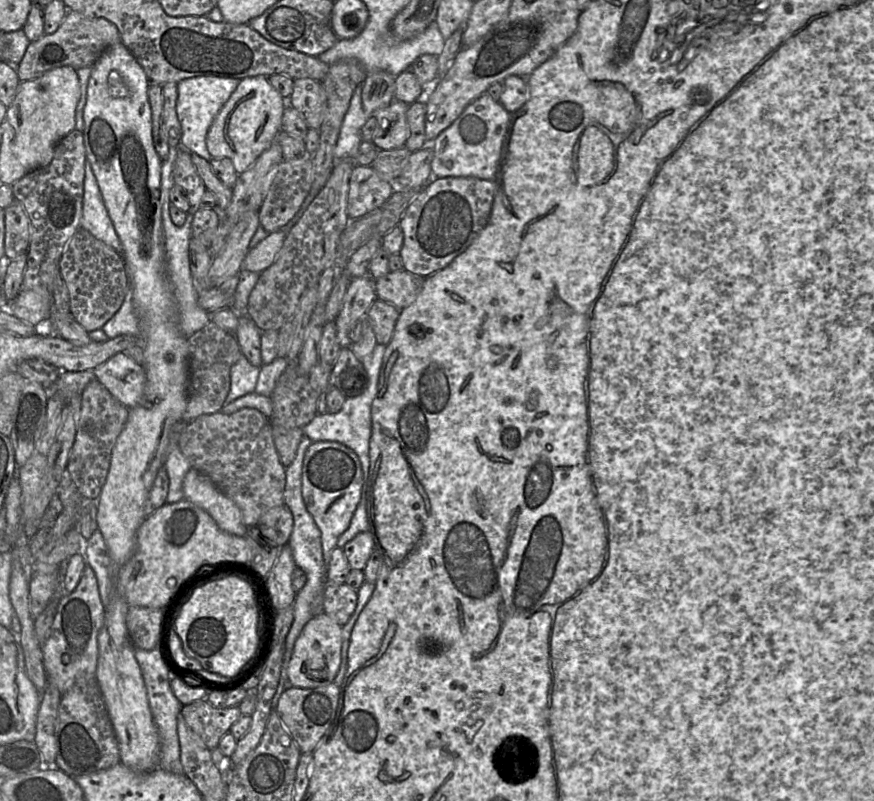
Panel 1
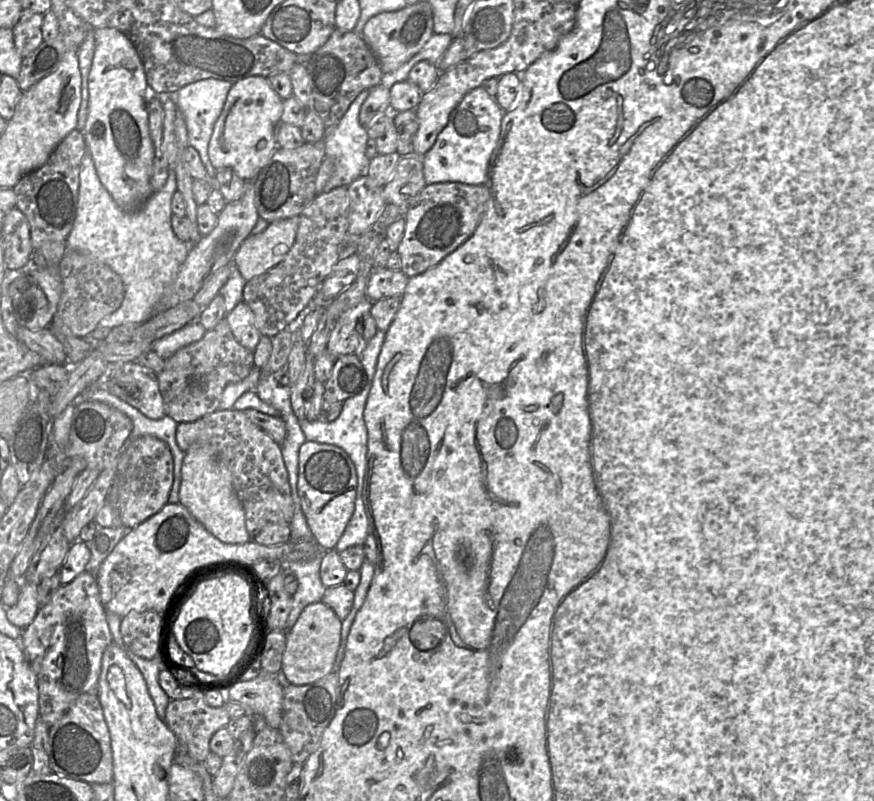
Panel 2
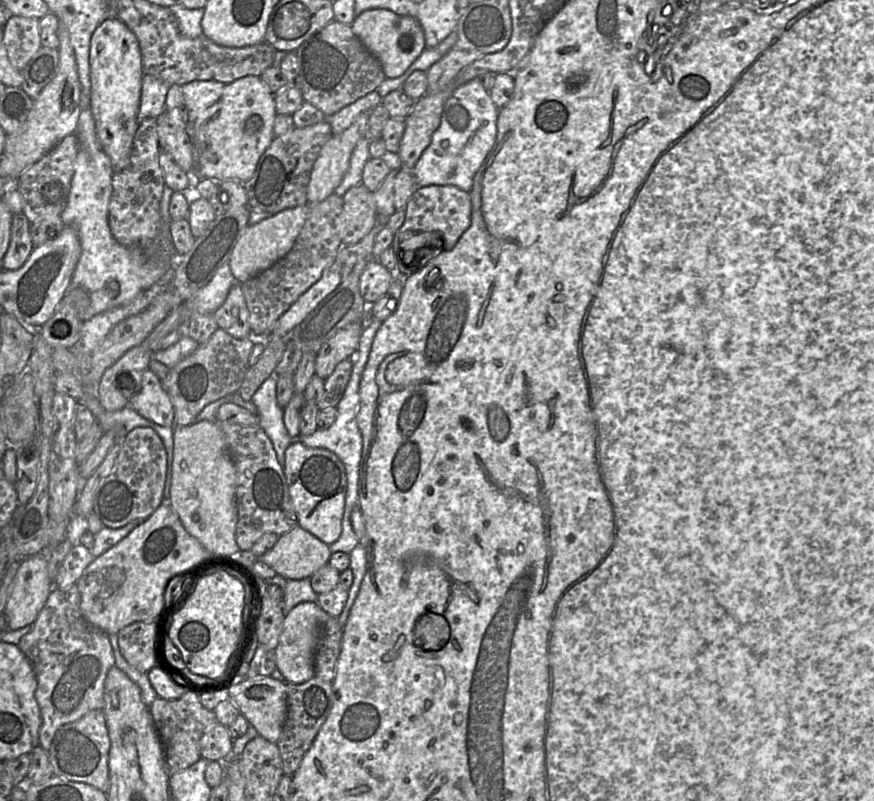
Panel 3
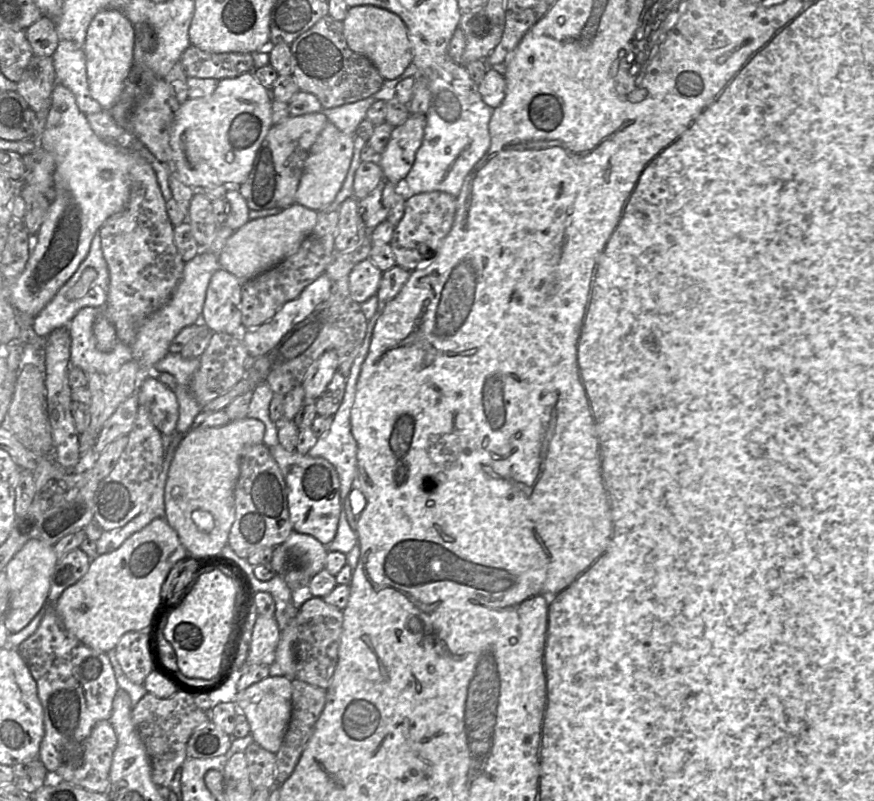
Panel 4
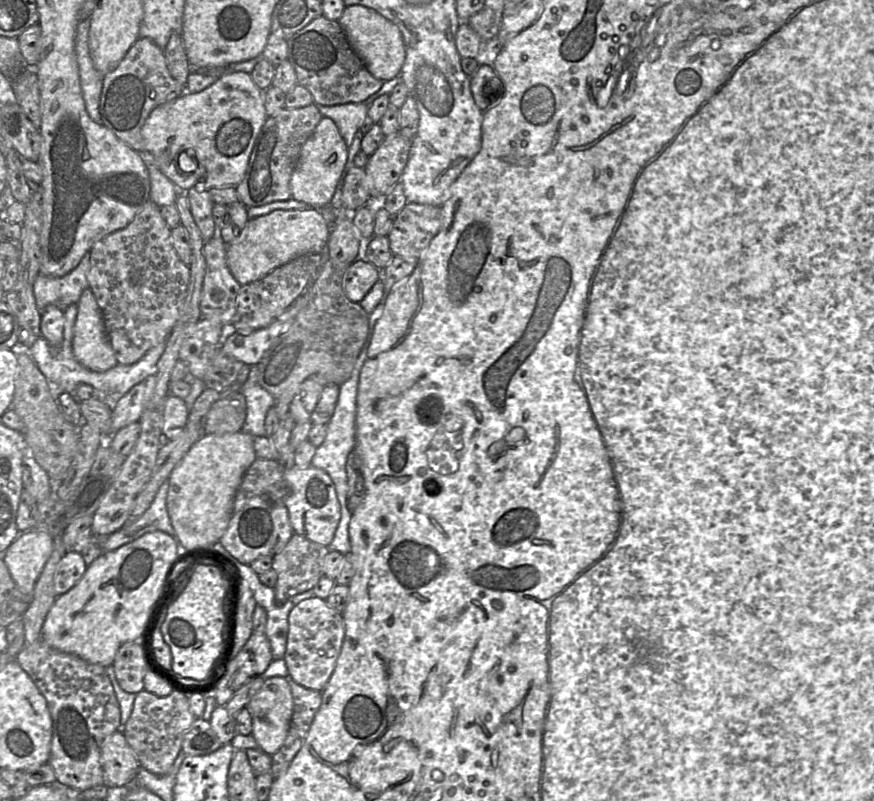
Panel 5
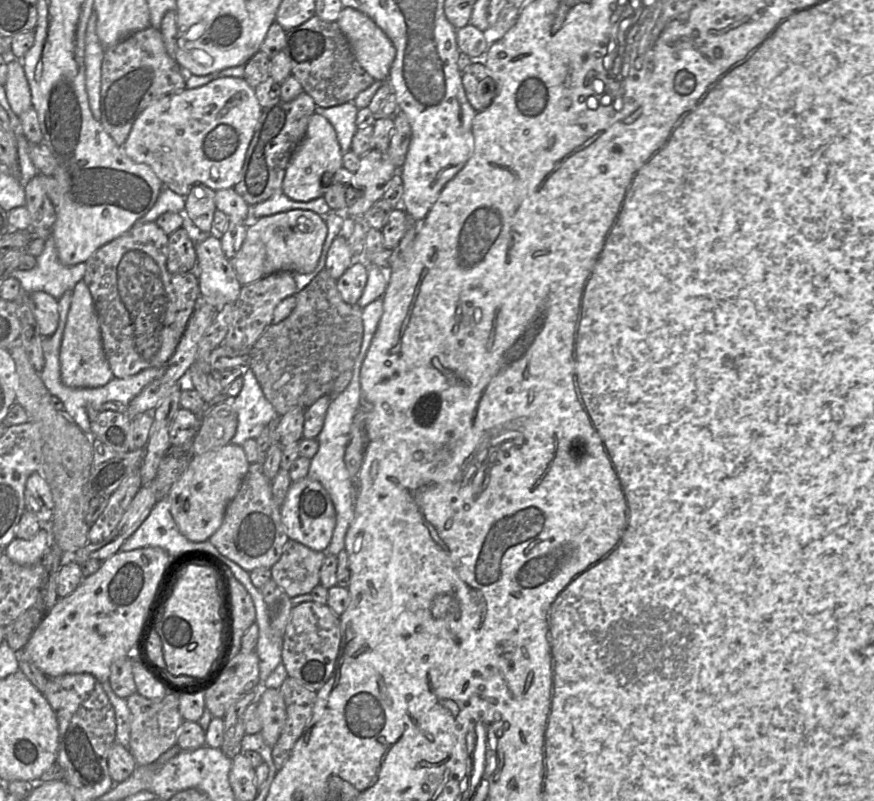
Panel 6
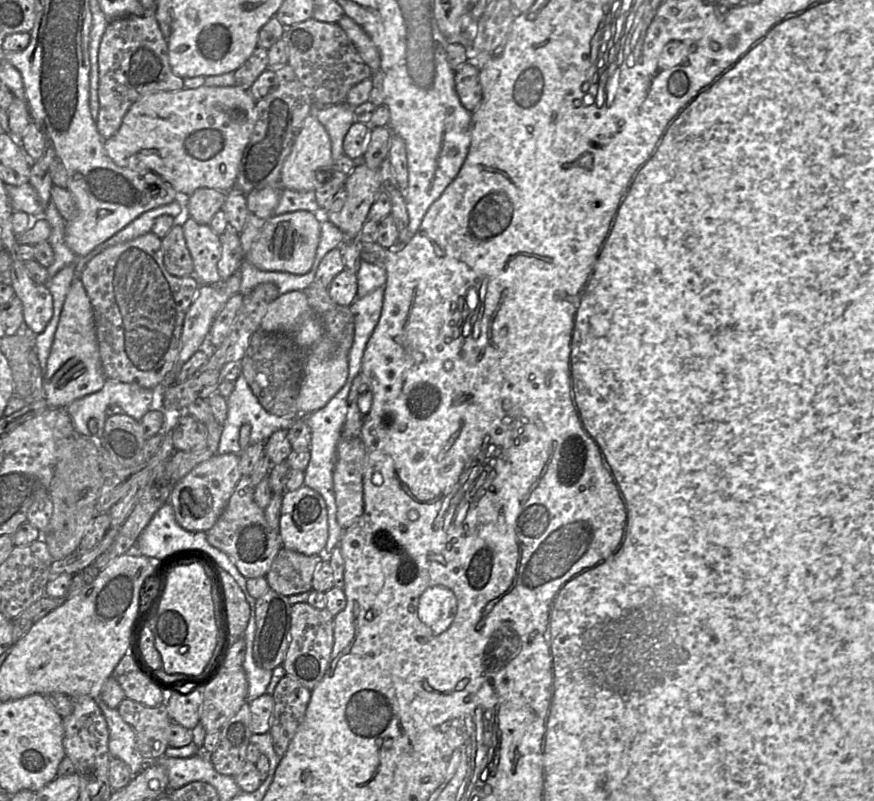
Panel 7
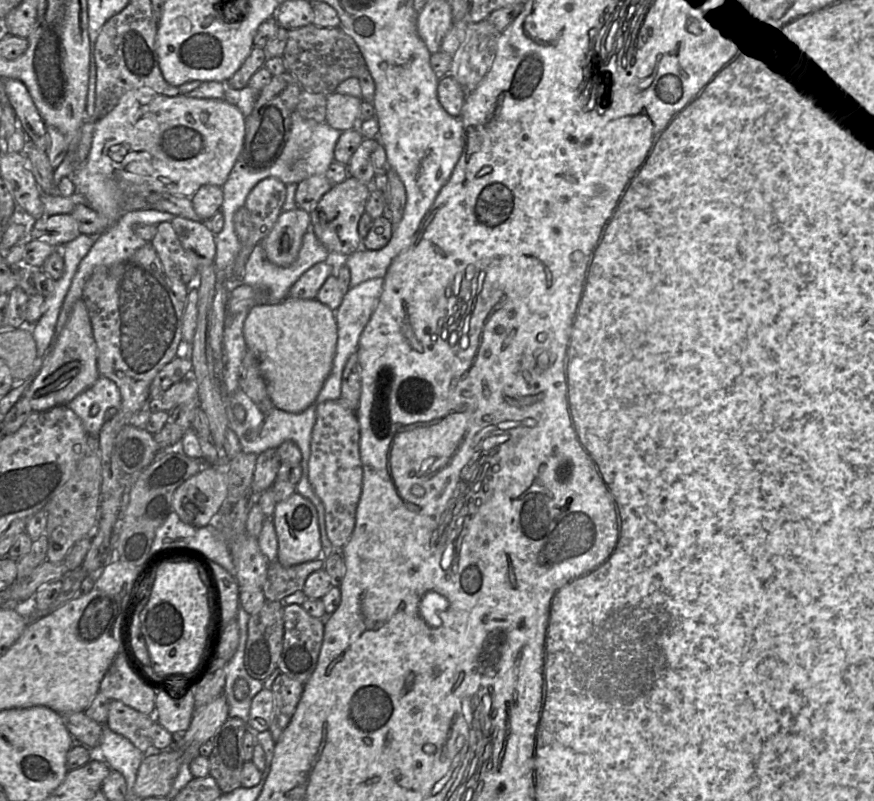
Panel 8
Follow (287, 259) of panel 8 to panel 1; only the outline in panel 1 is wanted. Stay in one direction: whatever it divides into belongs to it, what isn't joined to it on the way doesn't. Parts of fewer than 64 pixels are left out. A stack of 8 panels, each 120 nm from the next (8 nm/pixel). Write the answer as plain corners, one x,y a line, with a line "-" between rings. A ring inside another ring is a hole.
283,230
269,233
265,239
248,251
243,260
243,269
261,273
271,266
282,249
286,236

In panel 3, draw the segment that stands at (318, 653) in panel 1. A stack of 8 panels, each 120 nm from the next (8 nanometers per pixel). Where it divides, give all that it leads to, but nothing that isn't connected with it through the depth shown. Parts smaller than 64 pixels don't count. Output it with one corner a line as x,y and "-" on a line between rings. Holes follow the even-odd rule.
303,602
295,606
285,617
283,628
275,648
276,667
287,683
301,684
315,676
314,657
319,639
319,627
329,617
317,602

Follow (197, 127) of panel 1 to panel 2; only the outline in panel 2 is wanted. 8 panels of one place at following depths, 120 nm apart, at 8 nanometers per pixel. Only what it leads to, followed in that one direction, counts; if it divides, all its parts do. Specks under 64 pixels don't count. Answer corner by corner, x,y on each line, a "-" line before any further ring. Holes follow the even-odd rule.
208,78
198,80
180,88
174,95
177,109
182,114
188,132
188,144
195,148
200,159
211,179
216,176
216,169
211,164
208,157
208,144
213,132
213,127
219,118
227,94
232,87
232,82

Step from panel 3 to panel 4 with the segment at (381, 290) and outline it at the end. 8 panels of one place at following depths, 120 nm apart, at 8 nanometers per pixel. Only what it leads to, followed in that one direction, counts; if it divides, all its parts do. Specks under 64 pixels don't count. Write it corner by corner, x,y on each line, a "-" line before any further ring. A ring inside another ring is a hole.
369,258
359,262
349,274
349,290
352,299
361,304
377,294
382,273

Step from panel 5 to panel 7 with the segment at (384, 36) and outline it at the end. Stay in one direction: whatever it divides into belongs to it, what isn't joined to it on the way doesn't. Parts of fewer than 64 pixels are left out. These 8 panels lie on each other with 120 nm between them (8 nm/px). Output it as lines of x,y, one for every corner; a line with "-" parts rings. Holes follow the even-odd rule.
345,14
337,23
345,31
372,72
376,73
379,71
381,64
380,52
363,28

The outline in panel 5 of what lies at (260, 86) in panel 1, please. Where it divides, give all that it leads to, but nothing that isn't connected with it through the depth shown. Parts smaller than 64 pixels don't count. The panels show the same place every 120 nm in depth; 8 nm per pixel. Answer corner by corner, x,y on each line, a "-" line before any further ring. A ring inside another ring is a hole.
228,71
204,90
197,93
185,91
151,111
141,129
145,149
179,193
186,193
196,184
203,184
208,190
236,187
243,180
255,141
268,117
264,91
254,83
249,73

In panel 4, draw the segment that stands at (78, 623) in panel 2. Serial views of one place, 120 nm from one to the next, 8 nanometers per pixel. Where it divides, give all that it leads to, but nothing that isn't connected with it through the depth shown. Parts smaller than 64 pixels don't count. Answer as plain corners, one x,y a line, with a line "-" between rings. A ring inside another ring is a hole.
46,604
45,615
37,630
16,648
26,662
37,683
37,692
44,712
44,737
40,744
39,759
47,771
56,772
62,752
67,744
86,739
93,726
101,720
109,720
115,694
119,688
107,653
96,651
80,642
64,627
54,604

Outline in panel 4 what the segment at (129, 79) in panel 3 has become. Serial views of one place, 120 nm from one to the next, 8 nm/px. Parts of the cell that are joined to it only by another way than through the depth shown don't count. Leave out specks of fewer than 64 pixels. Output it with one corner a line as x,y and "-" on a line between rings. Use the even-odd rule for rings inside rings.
102,10
92,19
84,43
87,78
91,96
103,110
111,109
134,72
133,50
135,29
133,24
116,10

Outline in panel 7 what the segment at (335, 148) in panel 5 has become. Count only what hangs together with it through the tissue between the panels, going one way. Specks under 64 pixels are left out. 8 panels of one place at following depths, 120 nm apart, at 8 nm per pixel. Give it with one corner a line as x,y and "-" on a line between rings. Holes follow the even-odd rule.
309,114
283,163
280,185
299,192
314,191
318,172
324,168
333,171
333,164
330,137
318,119

